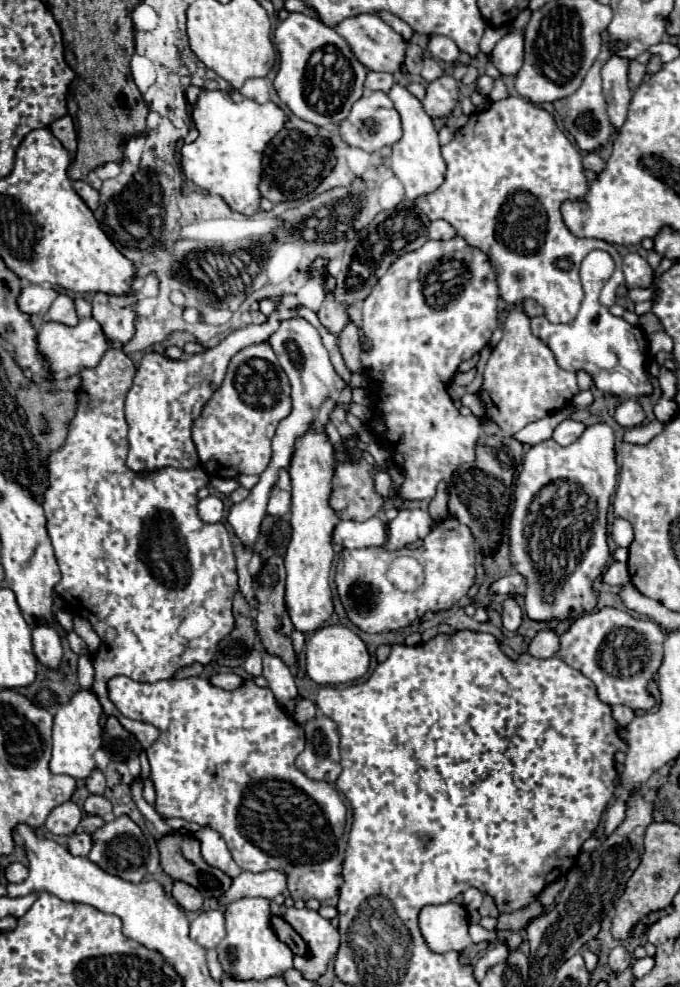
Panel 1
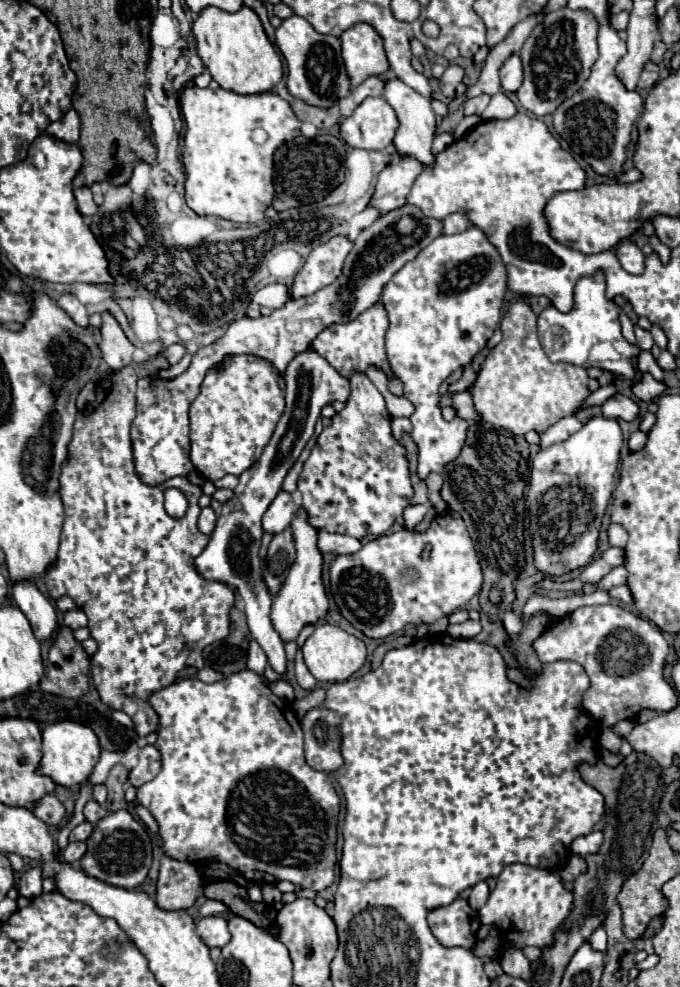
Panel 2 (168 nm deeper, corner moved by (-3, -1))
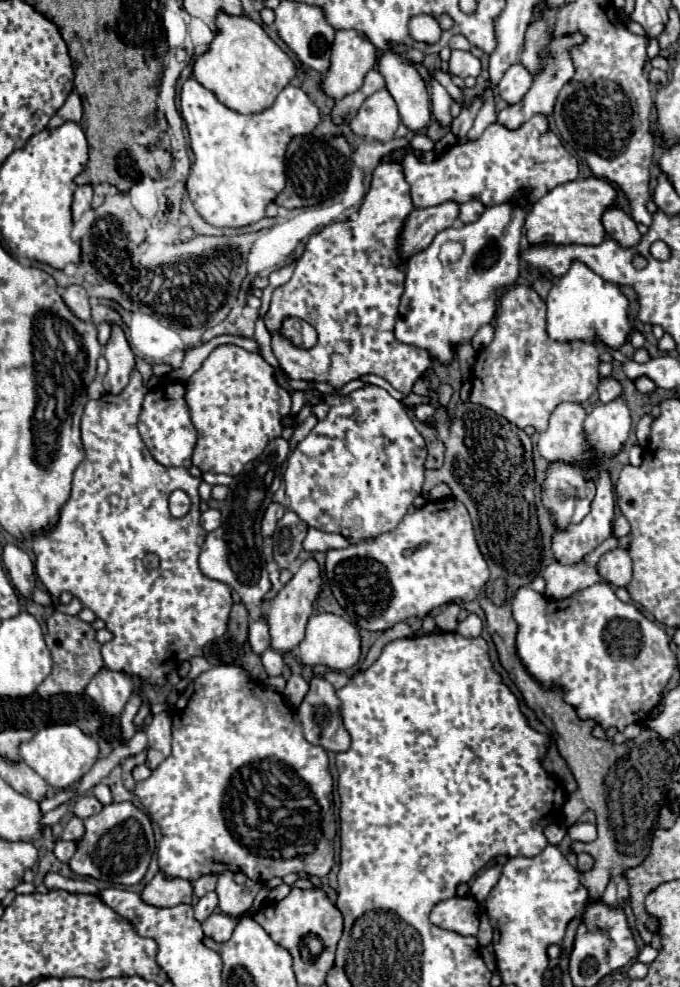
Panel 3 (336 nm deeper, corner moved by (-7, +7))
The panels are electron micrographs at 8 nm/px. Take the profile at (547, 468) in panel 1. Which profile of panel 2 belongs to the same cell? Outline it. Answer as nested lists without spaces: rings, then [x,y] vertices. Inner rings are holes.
[[[590,418],[580,432],[570,436],[566,442],[542,448],[532,458],[530,484],[528,484],[528,512],[530,512],[530,532],[534,548],[534,566],[546,576],[566,576],[576,568],[588,566],[598,552],[598,534],[602,528],[602,518],[614,490],[614,474],[618,470],[620,448],[624,444],[622,430],[616,420],[610,418]]]

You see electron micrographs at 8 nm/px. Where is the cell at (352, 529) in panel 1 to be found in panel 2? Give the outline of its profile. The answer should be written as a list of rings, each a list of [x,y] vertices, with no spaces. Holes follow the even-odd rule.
[[[318,532],[318,548],[322,552],[336,552],[336,554],[354,554],[362,548],[362,540],[354,536],[344,536],[336,532]]]

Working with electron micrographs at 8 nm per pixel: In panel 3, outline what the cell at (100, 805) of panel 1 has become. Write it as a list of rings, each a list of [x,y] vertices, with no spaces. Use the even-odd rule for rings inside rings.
[[[84,794],[84,796],[80,796],[76,802],[74,802],[74,808],[72,808],[72,814],[76,816],[76,818],[88,818],[88,816],[92,816],[92,814],[96,814],[96,812],[100,812],[102,810],[102,804],[92,796],[92,794]]]

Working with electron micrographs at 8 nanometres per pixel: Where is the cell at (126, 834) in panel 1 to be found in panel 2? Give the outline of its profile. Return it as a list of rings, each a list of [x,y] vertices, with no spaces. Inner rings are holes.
[[[128,810],[112,812],[100,820],[86,844],[88,850],[80,860],[80,866],[86,874],[120,888],[136,888],[144,882],[152,862],[152,844],[146,828],[136,822]]]

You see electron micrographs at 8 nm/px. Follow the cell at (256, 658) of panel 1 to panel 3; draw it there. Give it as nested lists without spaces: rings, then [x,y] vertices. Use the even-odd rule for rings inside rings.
[[[260,618],[260,620],[250,622],[248,641],[256,654],[262,654],[264,650],[268,650],[270,634],[268,634],[268,622],[266,622],[266,618]]]

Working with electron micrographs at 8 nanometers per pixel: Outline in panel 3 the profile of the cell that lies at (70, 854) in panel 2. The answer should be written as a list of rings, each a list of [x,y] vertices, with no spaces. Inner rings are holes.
[[[58,840],[56,844],[54,844],[54,856],[60,860],[60,862],[68,862],[70,858],[72,858],[72,854],[74,854],[74,850],[76,850],[76,842],[64,842],[64,840]]]

